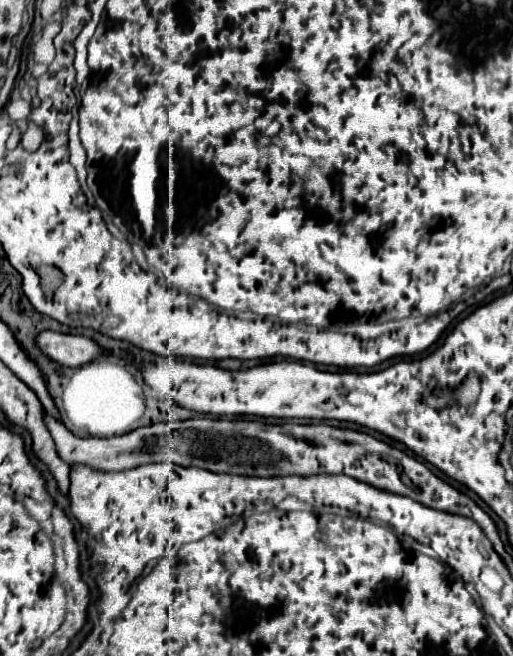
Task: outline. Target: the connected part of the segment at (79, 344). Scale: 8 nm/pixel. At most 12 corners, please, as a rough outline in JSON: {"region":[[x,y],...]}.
{"region":[[41,332],[37,344],[71,368],[103,354],[87,336]]}

